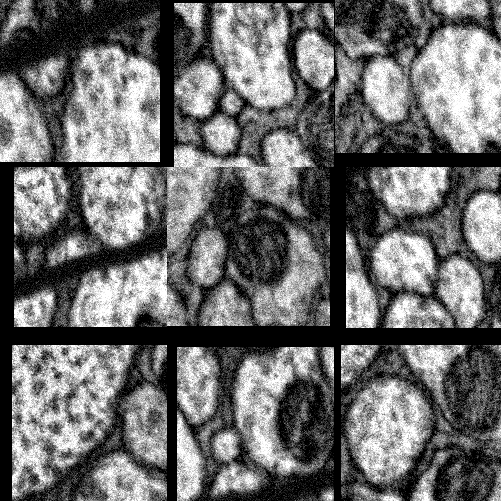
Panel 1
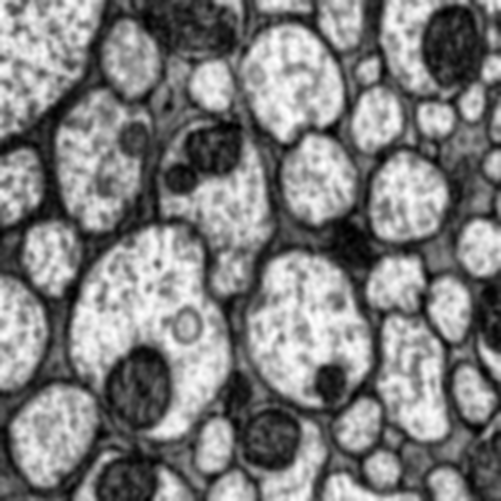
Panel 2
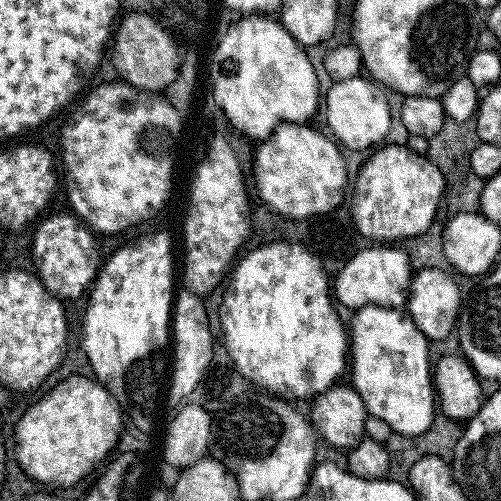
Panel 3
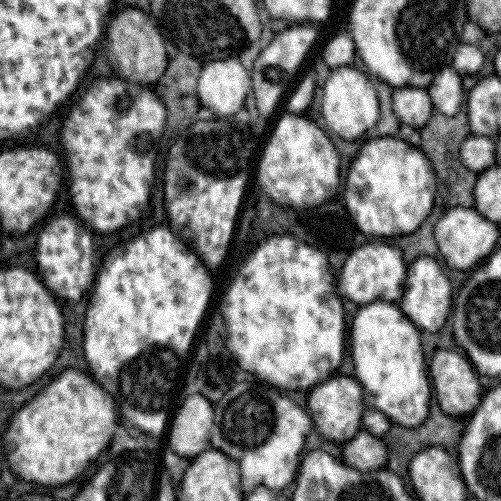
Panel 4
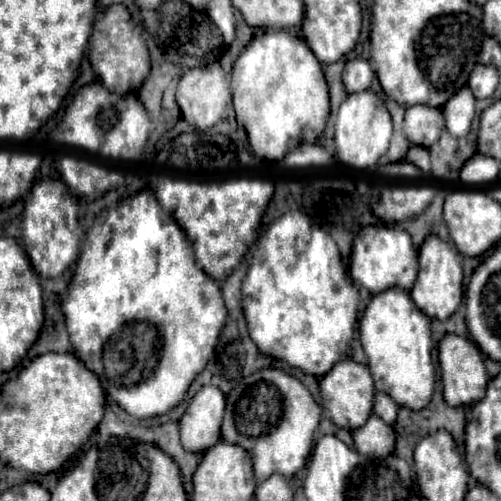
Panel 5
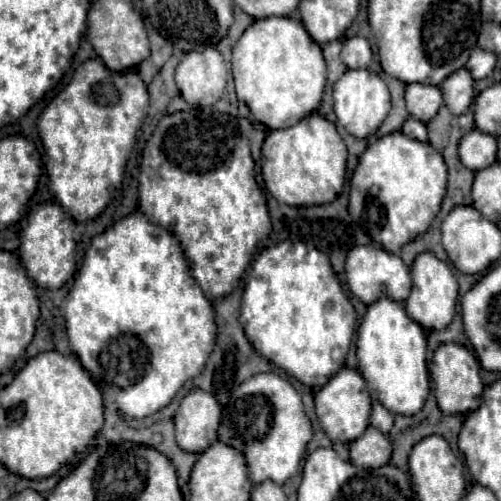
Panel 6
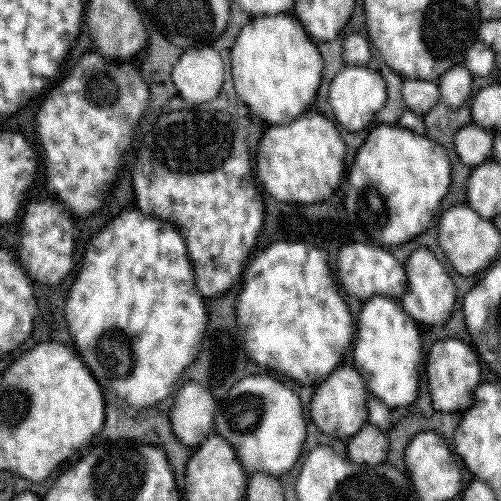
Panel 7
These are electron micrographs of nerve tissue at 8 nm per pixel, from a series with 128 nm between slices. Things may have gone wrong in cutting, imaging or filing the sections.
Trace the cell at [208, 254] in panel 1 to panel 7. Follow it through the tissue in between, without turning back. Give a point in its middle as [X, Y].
[193, 415]

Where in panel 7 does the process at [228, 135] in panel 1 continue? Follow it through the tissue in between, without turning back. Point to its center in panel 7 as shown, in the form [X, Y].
[370, 448]

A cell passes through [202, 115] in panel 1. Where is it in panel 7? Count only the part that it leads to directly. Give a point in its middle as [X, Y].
[339, 408]

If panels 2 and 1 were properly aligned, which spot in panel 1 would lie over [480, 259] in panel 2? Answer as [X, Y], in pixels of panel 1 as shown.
[485, 235]

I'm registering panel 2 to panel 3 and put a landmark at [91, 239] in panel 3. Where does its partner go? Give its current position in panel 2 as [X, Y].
[76, 237]

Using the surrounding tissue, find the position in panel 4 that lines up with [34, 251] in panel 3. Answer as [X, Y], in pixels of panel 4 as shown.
[37, 255]

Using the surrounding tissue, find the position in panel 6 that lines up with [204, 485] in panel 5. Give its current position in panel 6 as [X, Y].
[204, 490]

